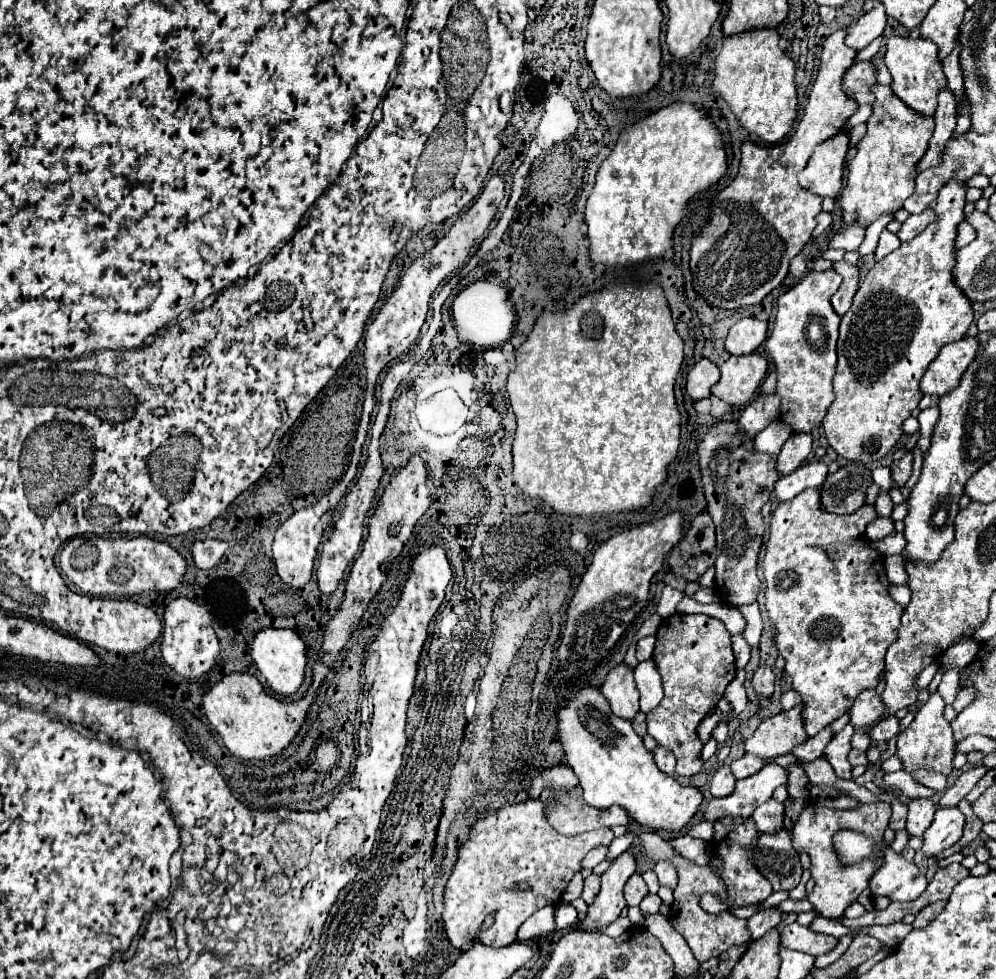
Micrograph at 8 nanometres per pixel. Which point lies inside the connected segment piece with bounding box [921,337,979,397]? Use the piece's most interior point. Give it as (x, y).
(944, 374)

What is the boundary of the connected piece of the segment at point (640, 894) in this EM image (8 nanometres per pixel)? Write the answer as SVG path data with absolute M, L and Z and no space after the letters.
M633 875L629 881L627 881L627 885L625 885L625 899L627 899L627 905L629 907L637 907L643 899L645 899L645 895L647 895L649 891L647 891L647 885L645 885L645 881L641 879L641 875Z

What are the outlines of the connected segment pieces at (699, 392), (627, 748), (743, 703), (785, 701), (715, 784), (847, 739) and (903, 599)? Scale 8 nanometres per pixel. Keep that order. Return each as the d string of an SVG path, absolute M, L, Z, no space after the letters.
M701 359L701 361L695 363L695 367L689 371L685 389L687 389L687 393L693 397L693 401L711 397L711 387L719 381L719 377L721 377L719 367L717 367L711 359Z
M591 687L579 689L557 711L559 741L565 747L565 761L579 777L585 801L597 809L619 805L639 825L665 833L669 839L677 839L683 827L689 827L695 809L703 803L701 789L679 785L673 777L659 771L653 753L645 749L643 739L633 731L633 725L609 711L607 699Z
M735 677L735 679L729 683L729 687L727 687L727 691L725 691L725 697L729 699L729 703L731 703L735 715L741 713L741 711L747 707L747 693L745 693L743 679L741 679L741 677L739 677L739 679Z
M785 691L783 695L781 695L781 707L783 709L793 709L795 705L799 705L801 703L801 695L797 693L797 691Z
M725 765L721 767L715 775L713 775L713 781L711 781L711 795L713 797L729 797L733 791L735 791L735 775L733 771Z
M847 725L843 731L835 733L835 737L829 741L829 745L823 751L823 757L833 765L835 773L843 779L851 779L851 763L847 761L847 755L851 751L851 735L853 727Z
M893 585L891 587L891 595L895 601L899 601L903 605L903 609L909 605L909 599L911 599L911 589L907 585Z

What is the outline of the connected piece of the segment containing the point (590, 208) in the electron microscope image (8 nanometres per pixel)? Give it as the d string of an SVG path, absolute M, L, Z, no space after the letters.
M673 103L673 105L669 105L669 107L663 107L663 109L655 111L655 113L649 115L649 117L641 119L639 123L627 127L627 129L621 133L621 137L619 137L615 149L611 151L611 155L601 163L601 167L599 167L599 171L597 171L597 181L595 181L593 193L591 193L591 197L587 199L587 205L585 205L585 223L587 223L587 227L589 227L587 237L589 237L589 241L591 241L591 255L589 255L589 257L591 257L591 265L603 263L605 267L631 267L631 265L637 265L637 263L645 263L645 261L649 261L649 259L661 259L661 257L665 257L665 253L673 249L673 235L675 235L677 225L681 223L681 219L683 219L685 213L687 213L689 201L691 201L695 195L699 195L699 193L711 189L711 187L715 187L715 185L719 183L719 179L725 175L725 169L727 169L727 159L725 159L725 149L723 149L721 133L719 133L719 129L715 127L715 123L711 121L711 117L709 117L707 113L703 113L701 109L697 109L695 105L689 105L689 103Z

